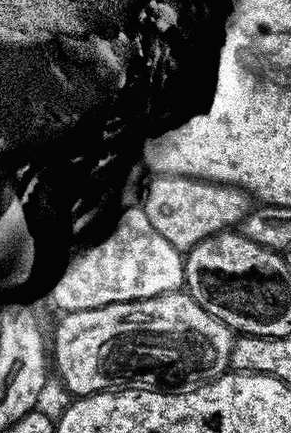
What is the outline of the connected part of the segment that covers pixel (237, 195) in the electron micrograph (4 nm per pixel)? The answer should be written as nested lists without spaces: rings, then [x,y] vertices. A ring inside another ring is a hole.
[[[160,176],[155,180],[156,187],[148,194],[146,217],[178,251],[195,251],[209,240],[239,227],[249,217],[250,198],[243,190],[213,182],[202,182],[196,178]]]

